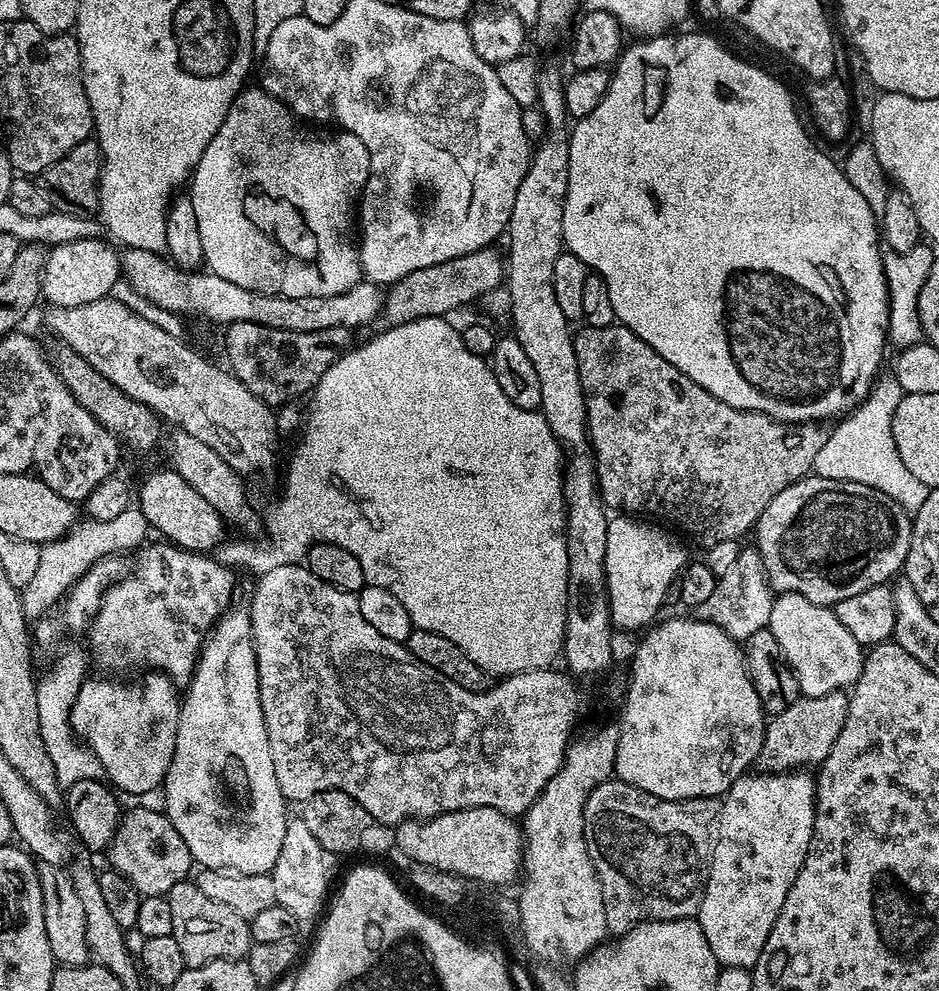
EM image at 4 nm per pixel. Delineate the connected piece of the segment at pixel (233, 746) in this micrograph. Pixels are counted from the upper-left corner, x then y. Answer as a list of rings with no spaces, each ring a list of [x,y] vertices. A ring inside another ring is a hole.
[[[229,607],[213,624],[196,659],[192,678],[183,689],[174,758],[162,785],[163,813],[174,830],[182,834],[182,842],[186,842],[193,861],[200,868],[222,868],[246,874],[271,873],[274,862],[278,862],[278,850],[282,850],[282,838],[286,838],[290,804],[278,786],[278,774],[274,774],[274,757],[270,754],[270,738],[266,734],[258,690],[248,608],[236,607]]]

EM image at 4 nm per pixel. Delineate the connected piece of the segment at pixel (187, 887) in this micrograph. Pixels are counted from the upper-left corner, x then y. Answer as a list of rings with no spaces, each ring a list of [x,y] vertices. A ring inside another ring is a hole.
[[[191,879],[178,882],[178,886],[170,889],[167,898],[173,923],[171,936],[177,940],[187,967],[197,968],[215,960],[242,960],[247,957],[253,945],[249,921],[234,914],[230,906],[222,906],[222,902],[206,898]]]

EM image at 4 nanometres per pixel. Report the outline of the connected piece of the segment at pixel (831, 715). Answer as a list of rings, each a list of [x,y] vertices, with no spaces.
[[[844,690],[821,696],[801,696],[786,706],[786,710],[775,713],[764,725],[759,767],[765,772],[790,772],[812,766],[808,764],[823,764],[830,750],[834,750],[834,742],[838,742],[842,726],[846,726],[848,697],[849,693]]]

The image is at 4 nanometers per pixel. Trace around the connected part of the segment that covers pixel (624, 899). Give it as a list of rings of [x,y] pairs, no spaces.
[[[619,778],[602,782],[593,790],[584,807],[584,837],[602,886],[609,933],[626,933],[645,920],[687,920],[699,913],[719,817],[720,800],[715,796],[667,800]]]

